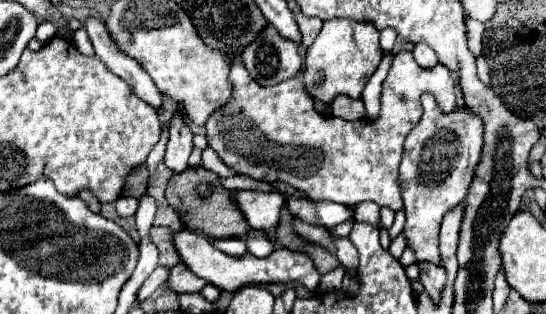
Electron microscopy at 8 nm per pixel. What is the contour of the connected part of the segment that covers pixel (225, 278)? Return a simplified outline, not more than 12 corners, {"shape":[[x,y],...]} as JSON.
{"shape":[[174,234],[180,262],[226,292],[246,284],[300,282],[320,272],[302,252],[268,258],[216,250],[204,234]]}

